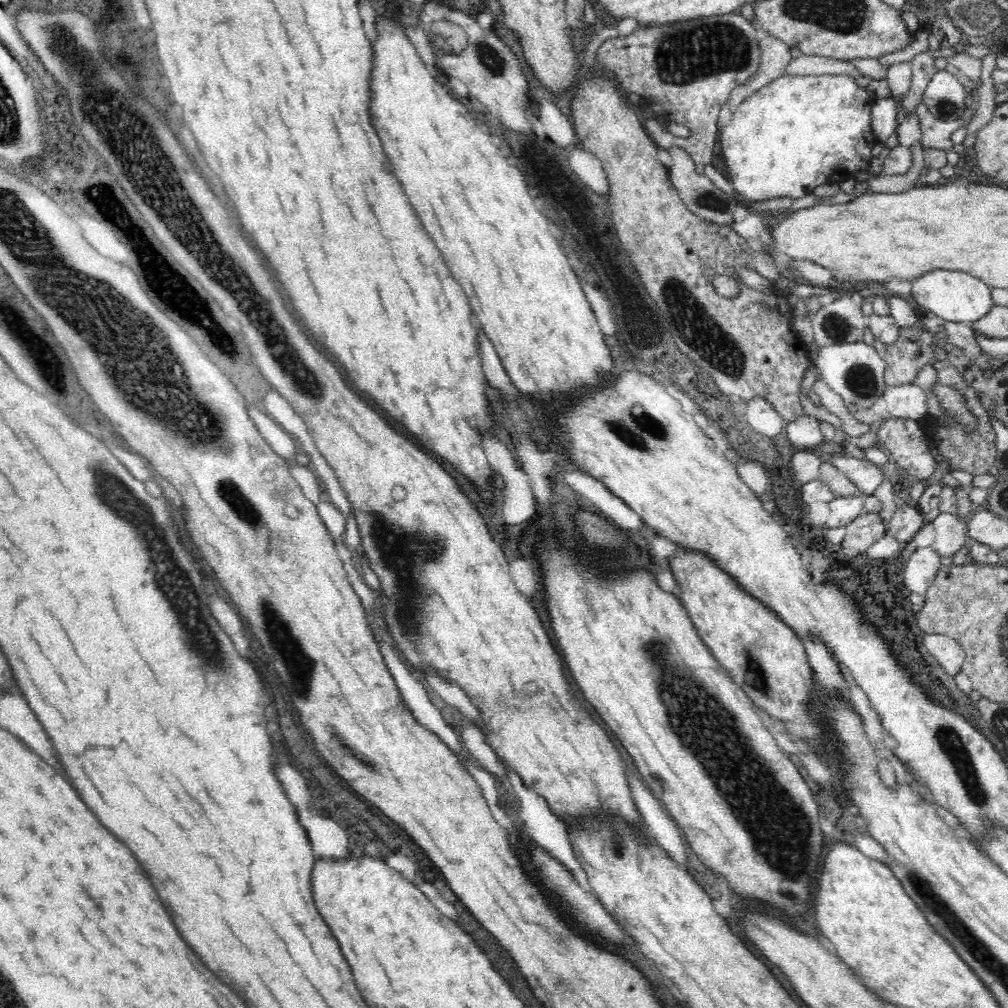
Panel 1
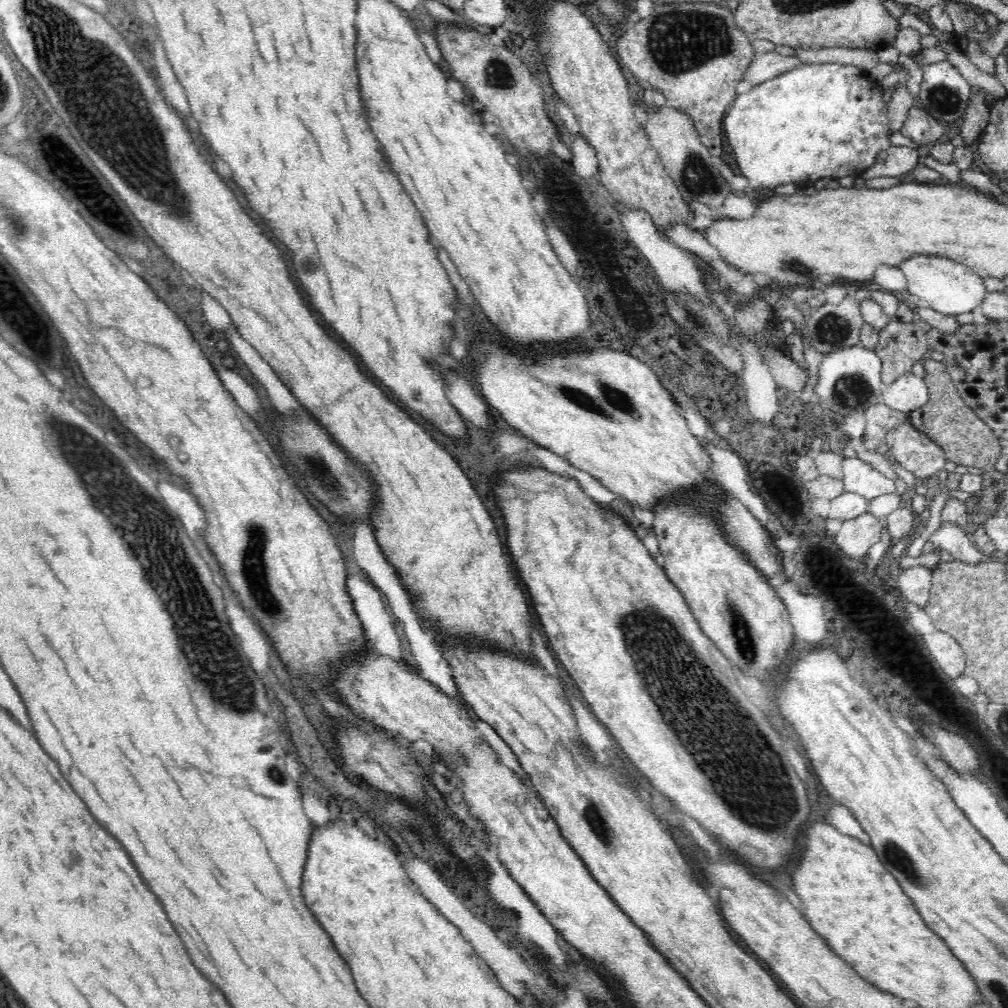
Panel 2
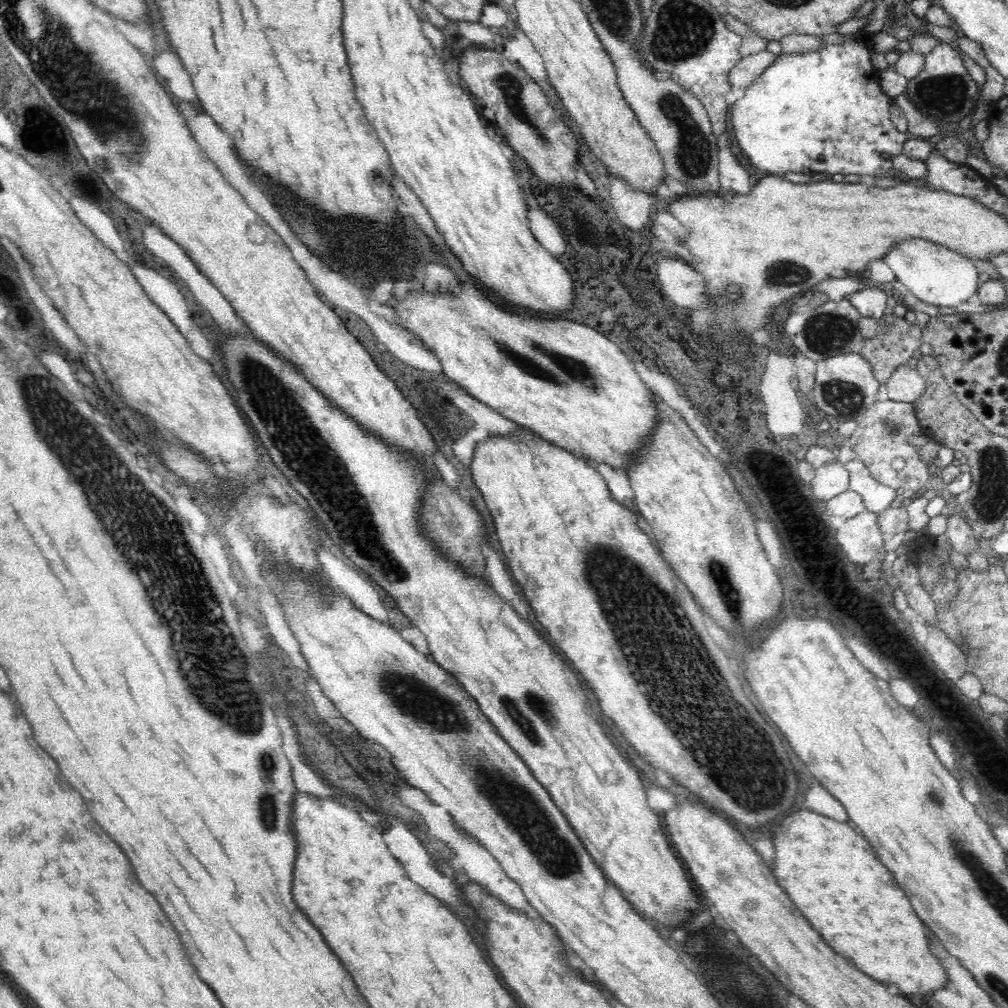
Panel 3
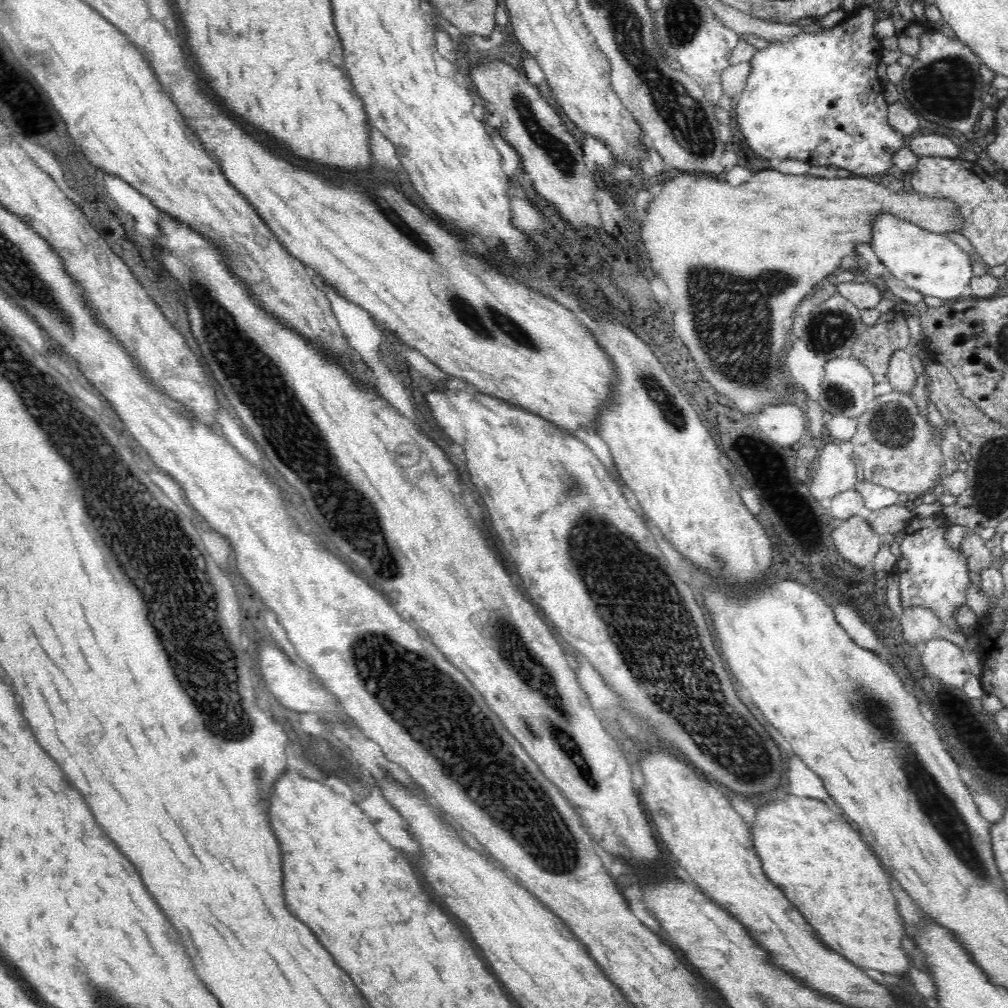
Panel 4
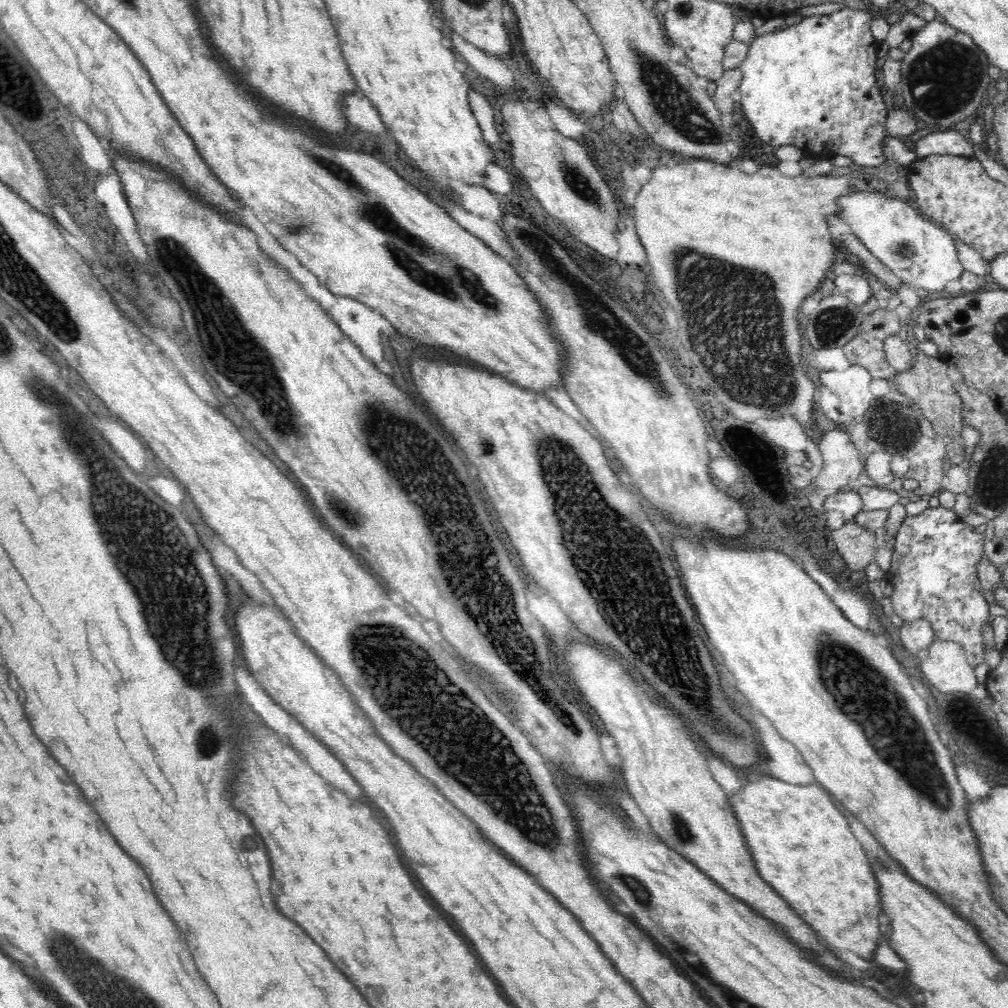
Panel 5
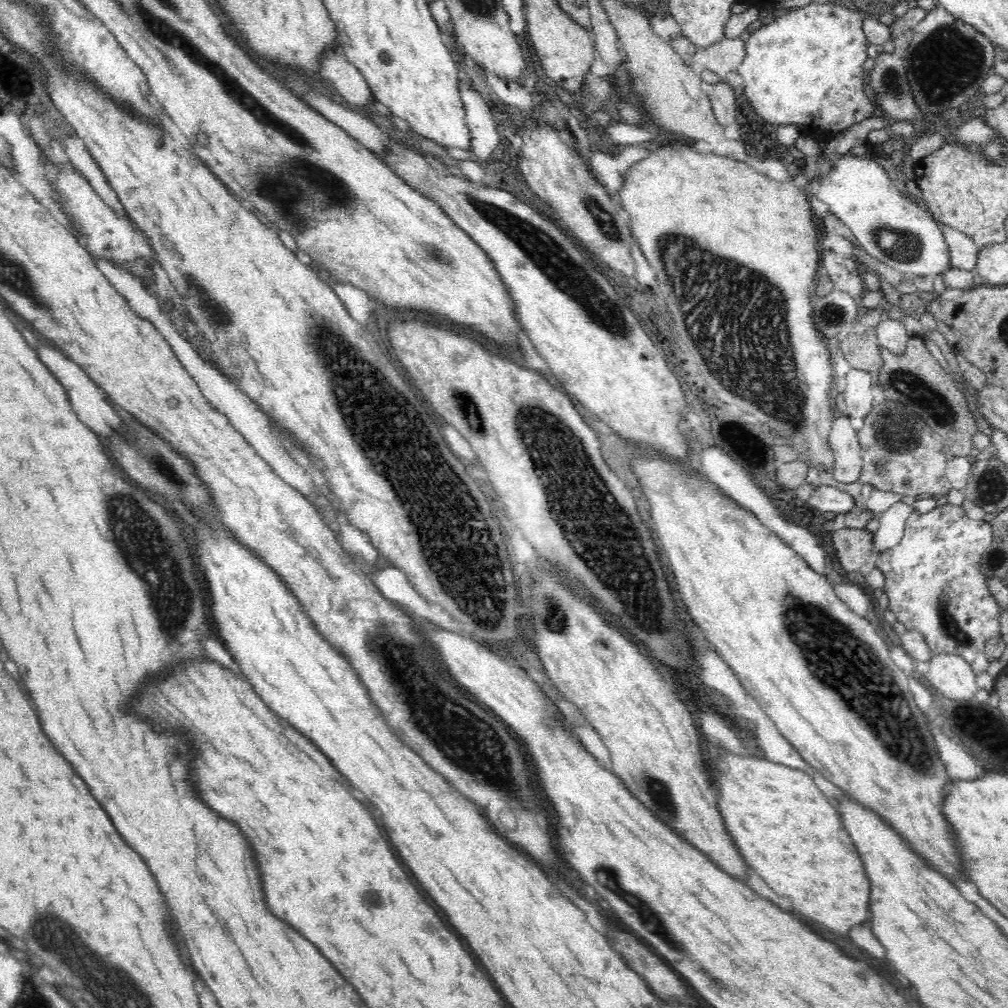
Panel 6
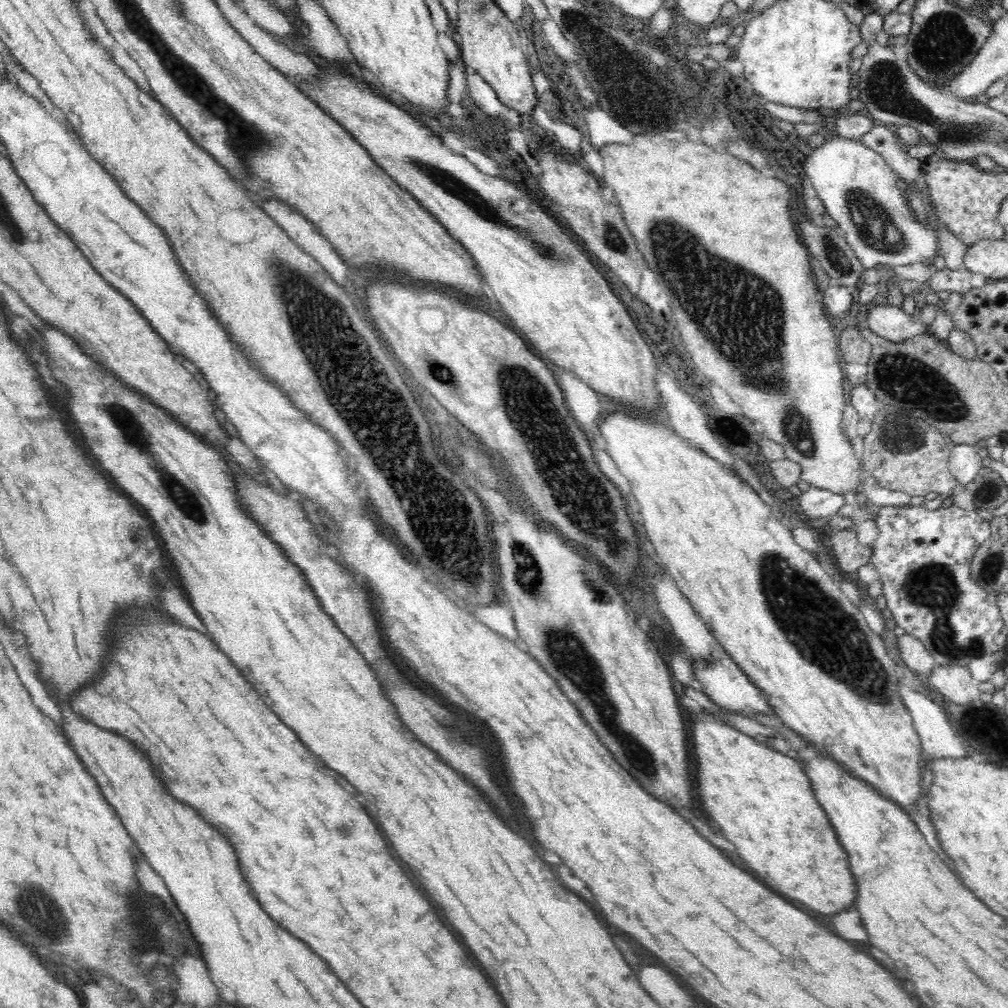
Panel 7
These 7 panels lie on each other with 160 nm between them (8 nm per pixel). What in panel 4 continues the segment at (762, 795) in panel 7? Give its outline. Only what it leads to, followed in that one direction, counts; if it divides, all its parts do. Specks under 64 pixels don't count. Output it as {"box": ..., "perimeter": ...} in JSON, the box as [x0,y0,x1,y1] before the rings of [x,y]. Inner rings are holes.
{"box":[749,794,916,976],"perimeter":[[[786,794],[784,798],[778,798],[778,800],[772,800],[772,802],[762,804],[762,806],[756,810],[756,816],[754,816],[754,822],[752,822],[749,831],[751,832],[753,845],[755,846],[758,858],[762,863],[761,868],[764,870],[764,875],[766,875],[803,914],[803,917],[815,928],[817,935],[825,944],[830,946],[830,949],[839,952],[842,956],[859,967],[873,968],[881,973],[889,972],[890,974],[898,976],[903,976],[904,974],[908,975],[911,964],[913,961],[916,961],[916,958],[914,954],[913,956],[908,956],[901,946],[902,938],[906,936],[906,931],[902,917],[896,912],[898,904],[896,903],[896,897],[894,897],[890,891],[890,876],[886,874],[885,868],[882,867],[881,861],[872,848],[865,844],[856,827],[846,819],[846,816],[842,814],[841,811],[836,809],[830,802],[824,802],[814,798],[800,798],[800,796],[794,796],[794,794]]]}

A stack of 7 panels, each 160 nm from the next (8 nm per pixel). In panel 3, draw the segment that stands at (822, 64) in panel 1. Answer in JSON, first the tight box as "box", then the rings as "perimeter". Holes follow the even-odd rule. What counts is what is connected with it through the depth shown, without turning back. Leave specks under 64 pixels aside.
{"box":[728,49,778,88],"perimeter":[[[767,49],[742,57],[731,69],[728,75],[729,83],[738,88],[748,88],[770,66],[778,54]]]}

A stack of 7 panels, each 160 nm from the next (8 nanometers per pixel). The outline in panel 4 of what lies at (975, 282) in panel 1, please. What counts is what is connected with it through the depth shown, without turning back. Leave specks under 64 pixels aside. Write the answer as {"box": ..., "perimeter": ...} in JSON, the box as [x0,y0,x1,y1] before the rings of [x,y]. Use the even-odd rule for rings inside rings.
{"box":[871,213,974,301],"perimeter":[[[878,213],[872,223],[871,249],[881,263],[907,287],[922,296],[935,296],[943,301],[961,298],[962,290],[974,276],[972,256],[962,251],[945,234],[934,233],[890,213]]]}

